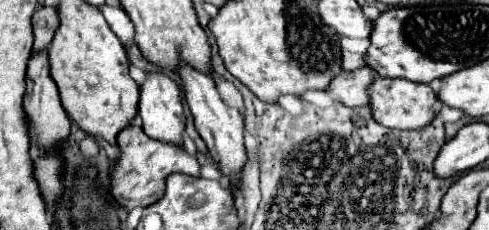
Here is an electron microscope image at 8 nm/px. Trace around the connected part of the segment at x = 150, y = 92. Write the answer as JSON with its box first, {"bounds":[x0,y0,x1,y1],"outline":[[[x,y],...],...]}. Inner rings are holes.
{"bounds":[138,72,186,144],"outline":[[[148,72],[146,74],[146,80],[140,86],[138,110],[140,110],[138,114],[142,118],[142,128],[150,138],[156,138],[162,142],[172,142],[172,144],[182,144],[182,132],[186,126],[186,116],[182,110],[180,88],[170,76],[166,76],[164,72]]]}

